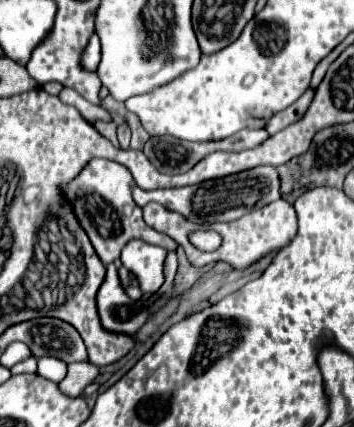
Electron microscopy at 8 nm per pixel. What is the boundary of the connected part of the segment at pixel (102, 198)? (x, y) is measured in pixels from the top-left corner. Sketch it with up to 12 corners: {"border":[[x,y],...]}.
{"border":[[95,158],[59,186],[103,264],[141,238],[175,240],[143,222],[125,166]]}

